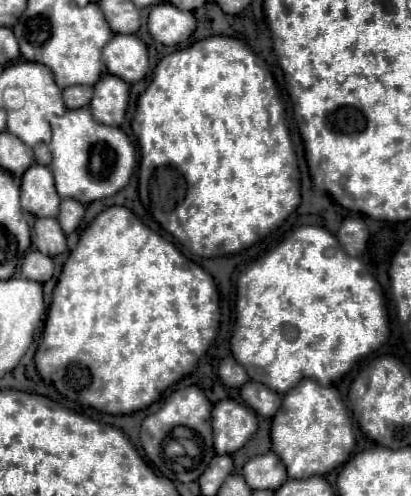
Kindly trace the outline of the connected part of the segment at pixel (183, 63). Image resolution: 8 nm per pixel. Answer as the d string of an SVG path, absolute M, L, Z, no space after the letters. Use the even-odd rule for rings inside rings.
M213 35L203 41L193 43L191 47L179 49L171 55L165 55L155 67L153 81L149 83L145 93L141 93L141 97L137 99L137 109L135 109L131 127L133 127L133 131L139 139L139 147L141 147L141 167L139 167L141 169L139 171L141 203L153 215L153 219L159 221L159 225L163 229L167 229L177 241L181 241L185 247L189 247L195 255L221 257L221 255L231 255L231 253L243 251L243 249L251 247L253 243L257 243L259 239L267 237L271 233L271 229L279 227L301 203L299 167L297 167L297 157L286 125L279 90L267 63L263 59L259 59L249 45L242 40L225 37L225 35Z

